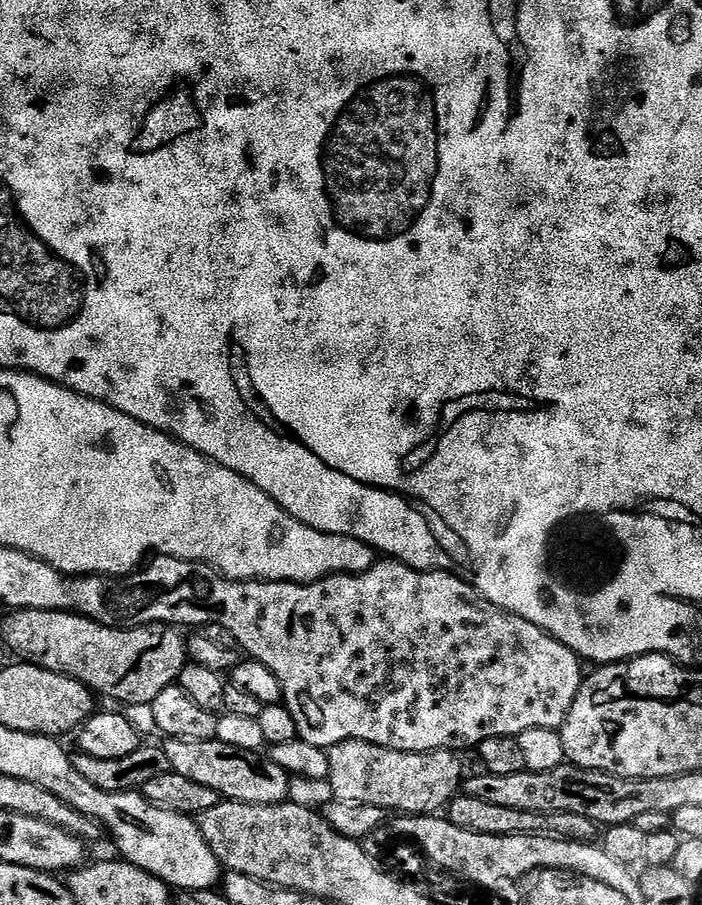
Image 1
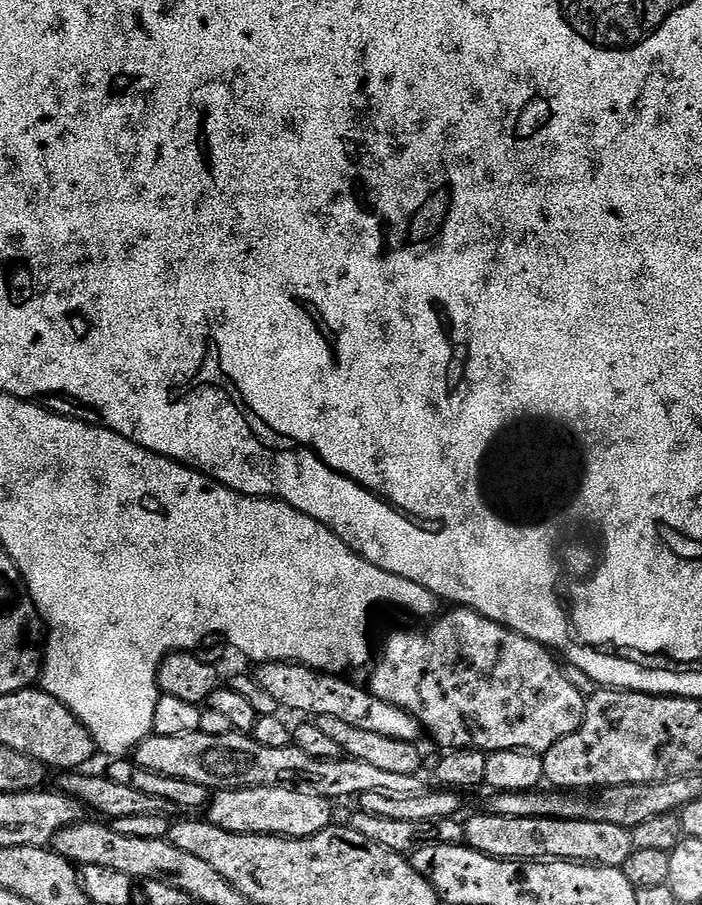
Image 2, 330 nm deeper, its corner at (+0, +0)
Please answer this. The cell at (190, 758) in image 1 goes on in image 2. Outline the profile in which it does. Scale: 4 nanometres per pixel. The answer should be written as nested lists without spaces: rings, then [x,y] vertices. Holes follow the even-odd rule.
[[[258,786],[257,788],[222,788],[209,799],[206,805],[207,823],[218,826],[227,832],[243,836],[289,836],[306,838],[322,830],[333,827],[333,801],[326,796],[317,796],[311,790],[301,790],[296,786]]]

